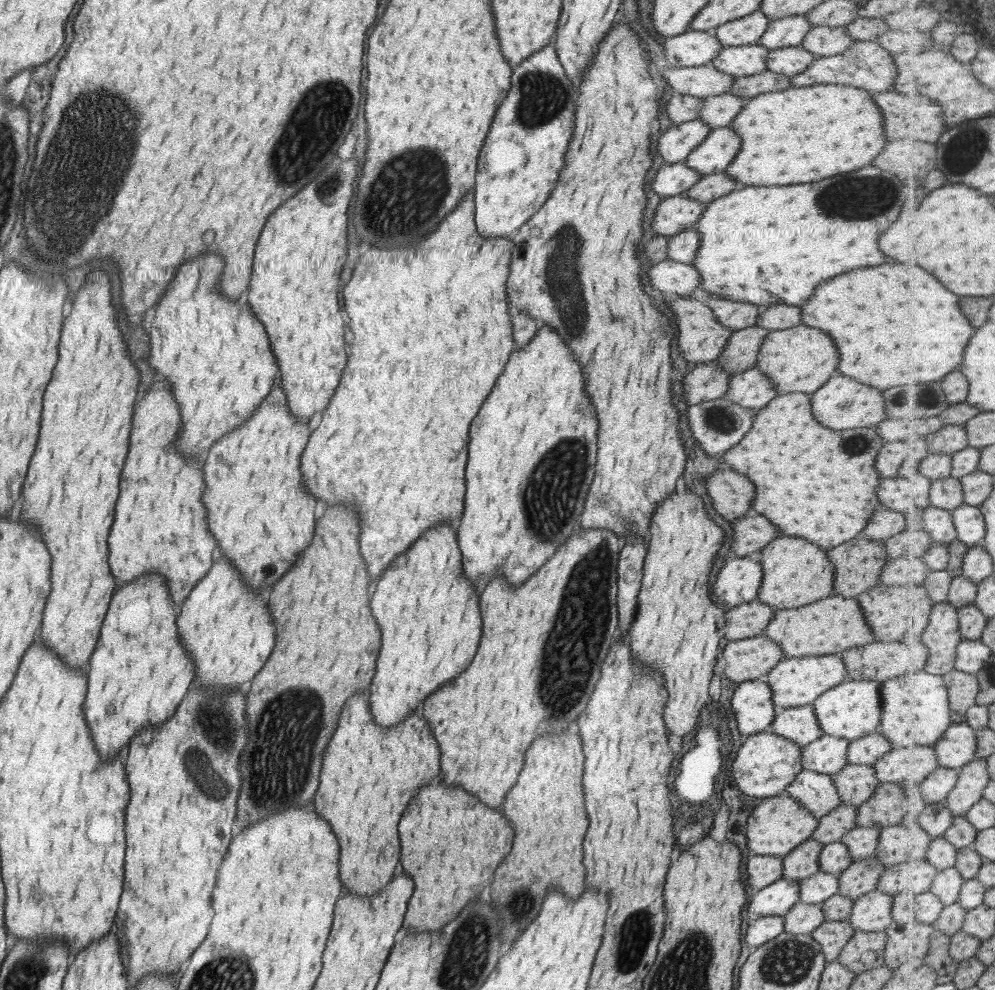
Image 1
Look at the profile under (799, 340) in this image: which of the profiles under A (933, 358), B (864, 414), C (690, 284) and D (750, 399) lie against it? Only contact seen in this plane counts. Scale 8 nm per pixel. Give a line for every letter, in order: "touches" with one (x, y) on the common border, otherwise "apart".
A: touches (830, 339)
B: touches (822, 383)
C: apart
D: touches (767, 379)

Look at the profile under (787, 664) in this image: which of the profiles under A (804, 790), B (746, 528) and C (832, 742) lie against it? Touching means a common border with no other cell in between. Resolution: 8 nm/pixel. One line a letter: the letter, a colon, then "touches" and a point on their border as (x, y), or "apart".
A: apart
B: apart
C: apart

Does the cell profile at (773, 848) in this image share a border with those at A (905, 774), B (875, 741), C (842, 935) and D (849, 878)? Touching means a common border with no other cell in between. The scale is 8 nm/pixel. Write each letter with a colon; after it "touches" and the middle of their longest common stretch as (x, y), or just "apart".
A: apart
B: apart
C: apart
D: apart

